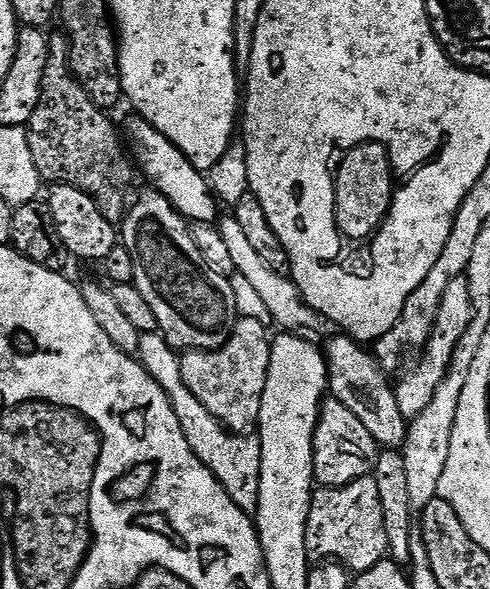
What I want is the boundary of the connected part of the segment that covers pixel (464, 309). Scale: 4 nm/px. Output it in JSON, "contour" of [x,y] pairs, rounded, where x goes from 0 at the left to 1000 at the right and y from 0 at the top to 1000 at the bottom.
{"contour":[[[949,467],[922,474],[898,513],[878,579],[869,582],[867,593],[859,599],[861,613],[820,647],[810,647],[804,662],[808,683],[816,689],[816,703],[824,703],[831,715],[847,713],[865,696],[865,689],[873,689],[873,683],[882,683],[882,676],[890,669],[890,655],[898,655],[898,649],[910,638],[918,608],[931,594],[939,574],[947,574],[947,567],[963,547],[965,531],[963,499],[955,499],[955,479]]]}

